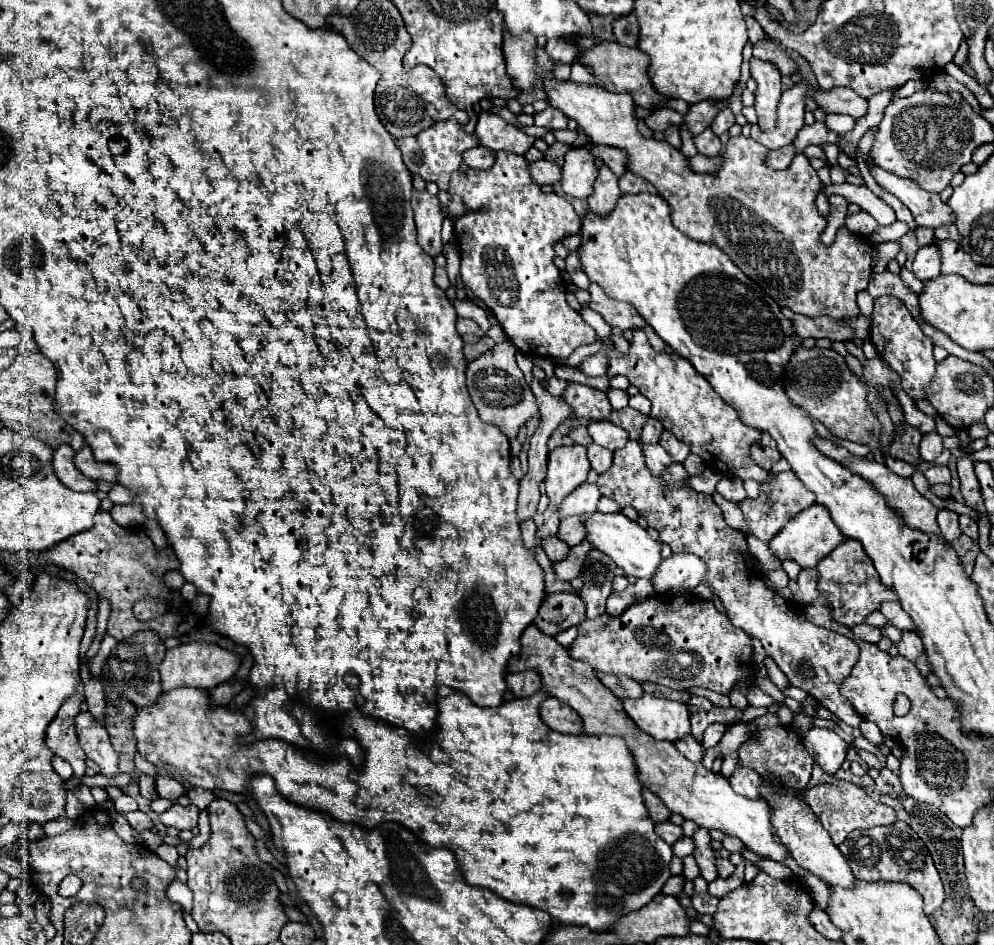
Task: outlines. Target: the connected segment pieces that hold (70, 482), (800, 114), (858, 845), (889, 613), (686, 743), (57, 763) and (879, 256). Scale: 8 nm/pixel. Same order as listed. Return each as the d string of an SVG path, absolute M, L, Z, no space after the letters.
M60 445L56 451L54 451L54 459L52 459L52 465L54 465L54 471L56 471L56 477L66 485L70 487L72 491L96 491L96 481L84 477L76 465L74 465L74 449L70 445Z
M798 83L790 91L782 93L778 103L778 125L772 131L762 131L758 125L752 125L750 137L762 143L766 149L780 149L794 141L796 133L804 127L804 97L808 93L808 83Z
M896 821L892 825L884 827L872 827L872 829L858 829L852 831L844 843L838 845L838 851L848 859L848 865L852 873L858 879L866 881L894 881L894 883L908 883L914 887L922 899L924 899L924 913L932 915L942 903L944 903L944 885L940 881L940 875L934 867L934 861L926 849L926 845L916 837L912 827L908 827L904 821Z
M882 603L882 615L900 631L914 631L914 621L910 621L910 617L906 617L906 611L898 605L898 603Z
M692 735L676 741L676 749L678 749L686 759L690 759L690 761L694 761L694 763L700 763L702 757L704 757L702 745L700 745Z
M52 757L52 767L58 773L58 777L62 777L64 781L68 781L72 777L72 767L68 761L62 761L62 757Z
M898 241L878 245L876 251L874 251L874 273L882 273L882 271L886 271L886 263L892 261L892 259L898 255L898 251L900 251Z

